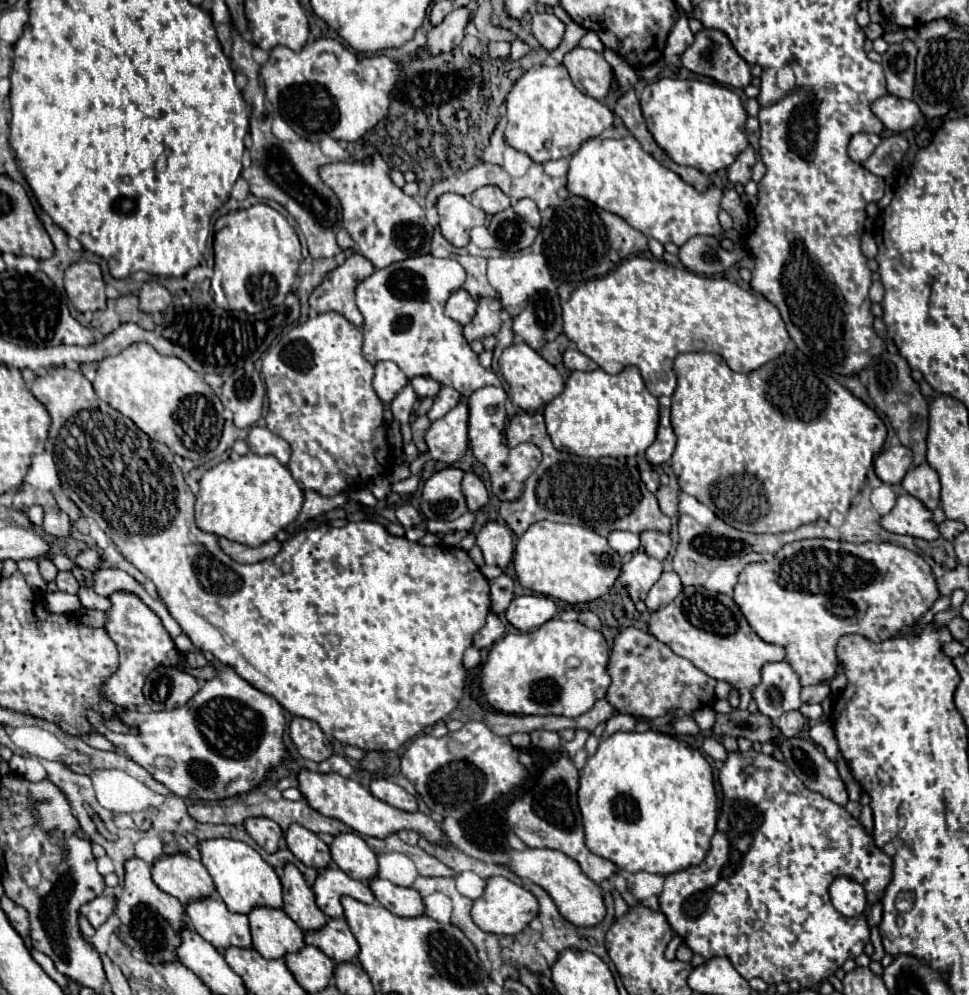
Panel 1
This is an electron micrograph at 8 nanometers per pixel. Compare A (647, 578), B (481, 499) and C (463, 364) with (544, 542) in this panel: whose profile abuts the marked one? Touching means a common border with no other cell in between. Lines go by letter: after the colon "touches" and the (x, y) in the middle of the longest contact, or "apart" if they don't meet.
A: touches (620, 571)
B: apart
C: apart

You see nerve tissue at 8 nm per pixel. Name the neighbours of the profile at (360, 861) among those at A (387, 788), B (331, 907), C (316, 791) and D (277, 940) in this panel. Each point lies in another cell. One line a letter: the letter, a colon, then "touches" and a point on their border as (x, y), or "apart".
A: apart
B: touches (350, 875)
C: touches (357, 833)
D: apart

